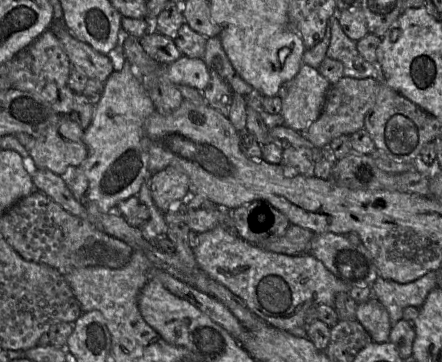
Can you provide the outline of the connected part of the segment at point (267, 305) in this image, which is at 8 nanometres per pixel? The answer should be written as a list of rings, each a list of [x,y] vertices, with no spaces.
[[[219,225],[204,233],[198,233],[197,239],[198,245],[193,249],[193,253],[198,267],[240,298],[258,318],[283,331],[289,332],[296,327],[308,326],[305,325],[304,317],[310,307],[333,306],[335,296],[340,292],[348,293],[350,288],[311,254],[286,255],[268,251],[248,243]]]

